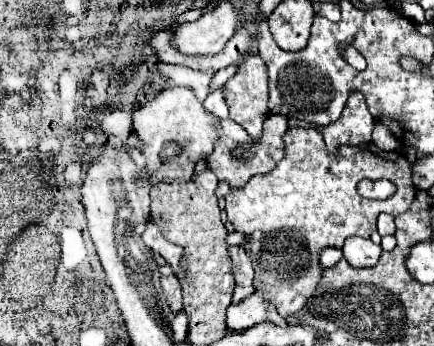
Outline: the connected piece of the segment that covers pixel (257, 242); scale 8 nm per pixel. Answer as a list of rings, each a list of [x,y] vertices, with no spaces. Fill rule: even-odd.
[[[292,127],[286,131],[282,139],[286,147],[284,159],[270,173],[252,177],[248,185],[244,185],[244,189],[232,189],[226,195],[226,213],[234,229],[246,237],[248,243],[244,243],[244,249],[250,255],[254,267],[264,273],[274,273],[274,275],[256,275],[254,277],[256,291],[266,301],[270,301],[282,317],[288,317],[292,313],[298,313],[306,305],[308,297],[312,297],[312,293],[316,291],[316,285],[324,271],[318,261],[320,251],[324,247],[342,249],[344,241],[350,235],[368,239],[370,233],[376,231],[376,217],[380,213],[388,213],[396,217],[408,211],[416,195],[416,187],[412,183],[410,163],[402,153],[396,153],[396,151],[384,153],[374,143],[364,143],[356,147],[340,147],[340,153],[332,157],[330,153],[326,153],[326,145],[324,145],[320,131],[312,127],[310,129]],[[362,179],[388,179],[398,187],[398,191],[390,199],[384,199],[384,201],[364,199],[356,191],[356,185]]]

